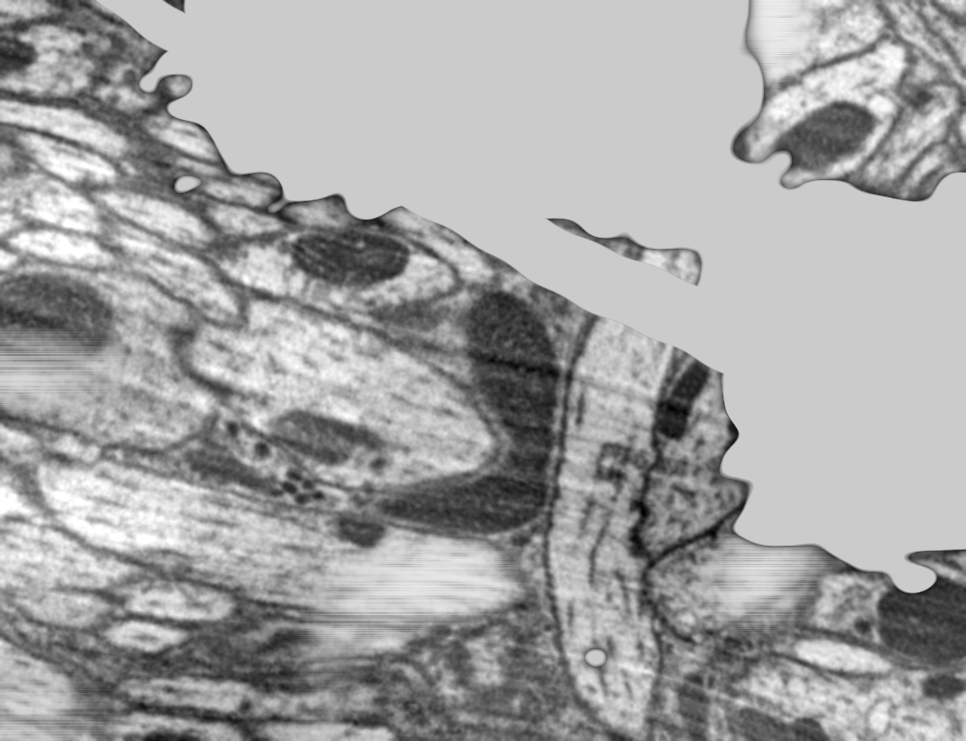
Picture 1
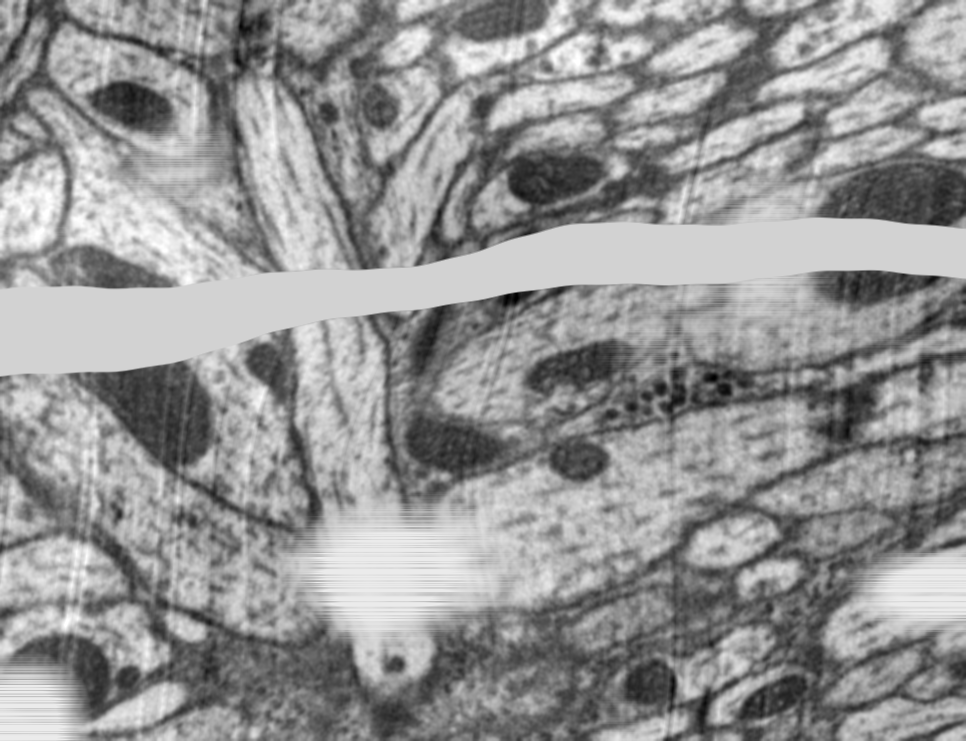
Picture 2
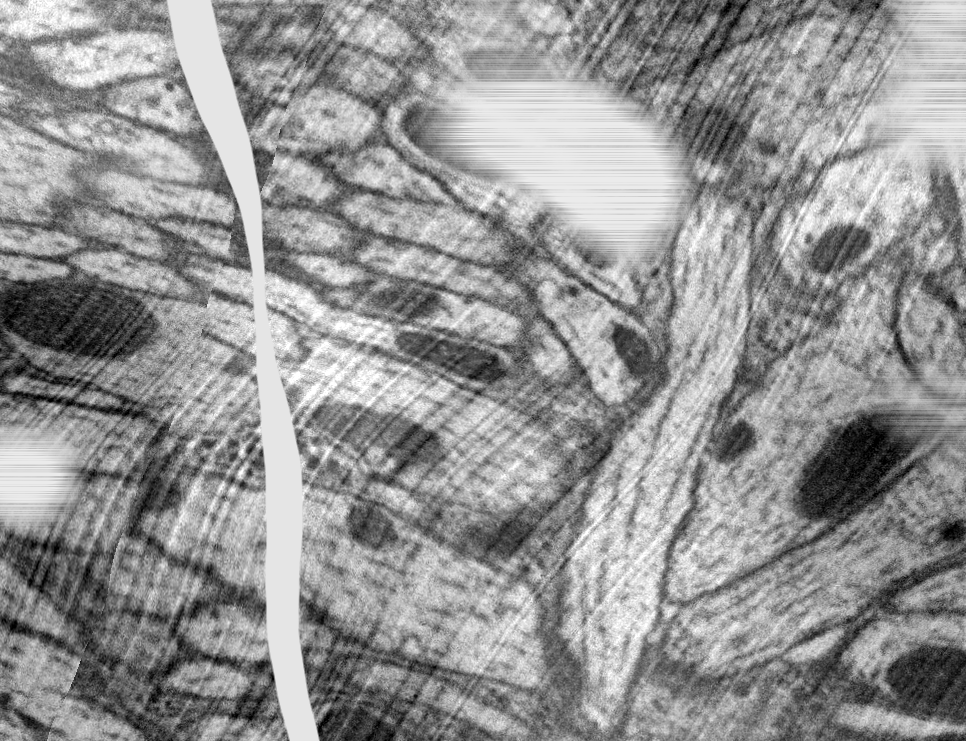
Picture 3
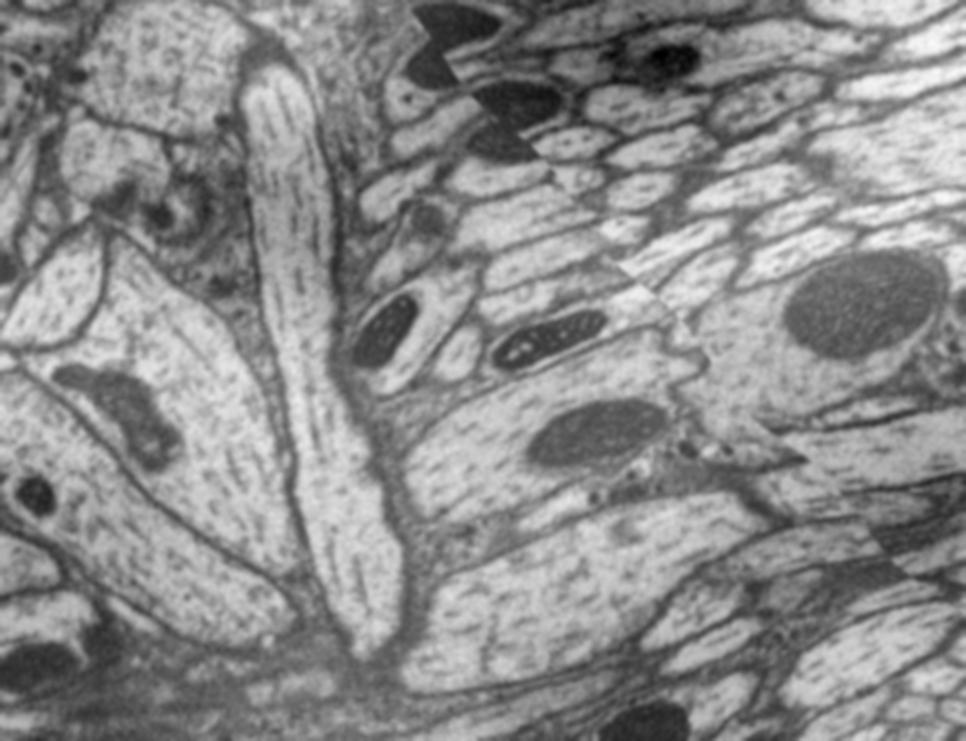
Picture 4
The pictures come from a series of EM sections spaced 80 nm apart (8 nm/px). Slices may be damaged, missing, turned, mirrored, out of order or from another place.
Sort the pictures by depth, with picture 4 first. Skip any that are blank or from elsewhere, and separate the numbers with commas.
4, 3, 2, 1

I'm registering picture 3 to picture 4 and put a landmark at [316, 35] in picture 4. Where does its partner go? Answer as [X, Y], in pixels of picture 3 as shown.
[667, 73]

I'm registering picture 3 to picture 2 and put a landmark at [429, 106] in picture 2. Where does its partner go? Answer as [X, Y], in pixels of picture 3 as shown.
[537, 241]

